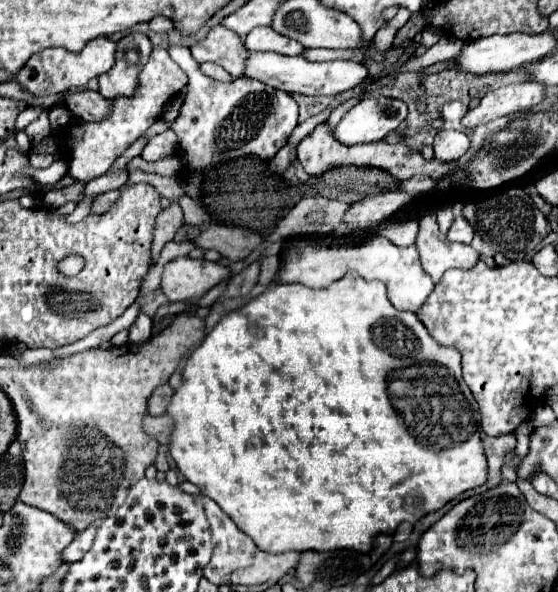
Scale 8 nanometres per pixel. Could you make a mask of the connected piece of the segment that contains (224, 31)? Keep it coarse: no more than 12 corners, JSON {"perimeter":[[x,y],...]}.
{"perimeter":[[223,25],[193,45],[197,63],[221,65],[233,79],[249,59],[241,37]]}

